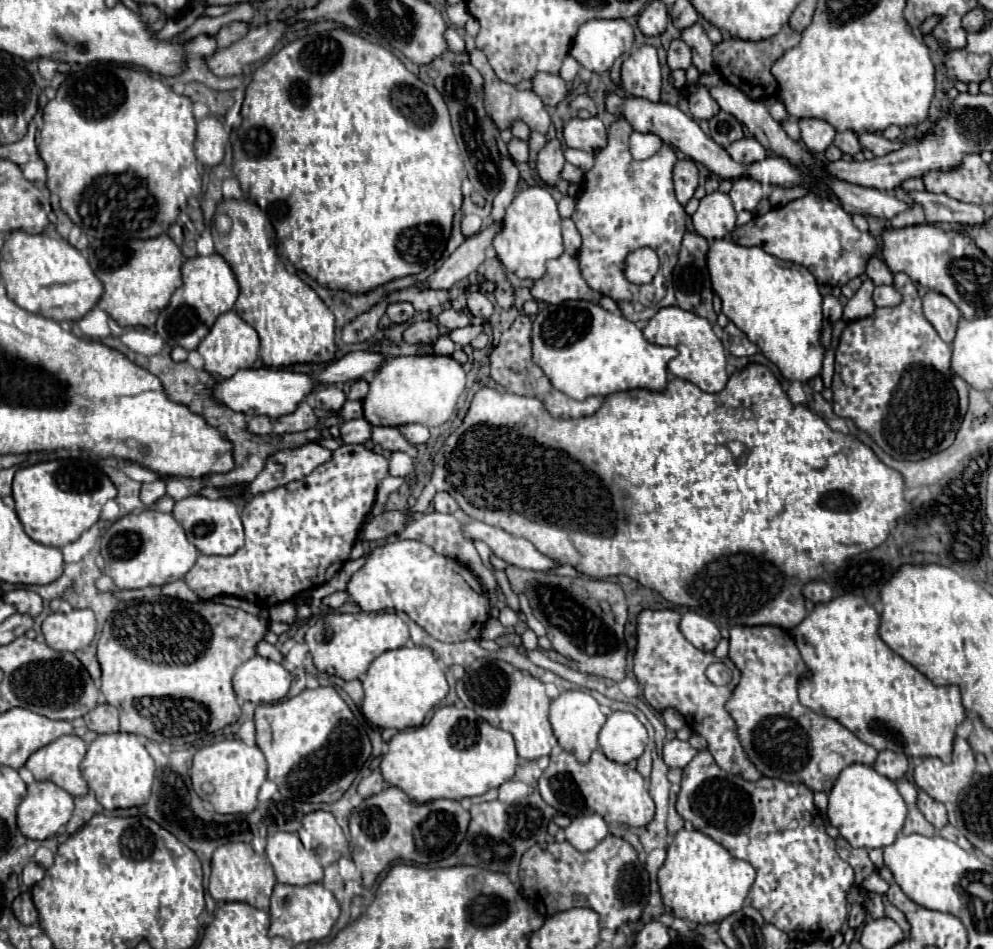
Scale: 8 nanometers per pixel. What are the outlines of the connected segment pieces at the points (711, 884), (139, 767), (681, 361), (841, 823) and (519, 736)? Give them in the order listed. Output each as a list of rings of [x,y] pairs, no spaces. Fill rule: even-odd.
[[[683,828],[675,834],[675,840],[667,848],[667,860],[659,870],[659,888],[665,906],[671,908],[677,918],[695,924],[721,922],[729,914],[737,912],[753,882],[755,870],[749,862],[733,858],[725,846],[695,828]]]
[[[125,732],[99,734],[87,748],[87,754],[81,762],[81,774],[87,780],[89,790],[95,792],[99,804],[105,810],[131,808],[131,806],[143,806],[151,796],[155,762],[135,734],[125,734]]]
[[[669,306],[669,308],[661,308],[643,328],[643,336],[647,342],[651,344],[661,344],[661,346],[673,346],[679,350],[677,358],[673,358],[669,362],[669,372],[677,378],[689,380],[691,384],[699,386],[703,392],[715,394],[721,392],[727,384],[727,372],[725,372],[725,350],[721,340],[715,336],[713,326],[705,320],[699,318],[693,312],[681,310],[677,306]]]
[[[867,764],[847,766],[833,790],[829,792],[829,822],[839,828],[841,836],[855,848],[885,848],[889,846],[903,828],[907,816],[907,804],[903,802],[897,784],[887,776],[877,774]]]
[[[475,660],[465,676],[457,682],[457,694],[465,706],[473,708],[491,726],[507,730],[513,734],[517,744],[517,754],[527,760],[537,760],[549,756],[557,744],[549,722],[549,696],[545,694],[545,684],[531,674],[525,674],[503,660]]]

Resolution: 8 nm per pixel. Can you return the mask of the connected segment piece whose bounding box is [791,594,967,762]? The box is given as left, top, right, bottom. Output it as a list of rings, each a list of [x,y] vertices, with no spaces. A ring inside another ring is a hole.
[[[843,594],[815,610],[791,630],[803,662],[811,670],[809,680],[799,682],[799,702],[819,716],[829,716],[851,730],[859,740],[875,750],[895,750],[911,758],[939,758],[951,762],[955,730],[967,718],[957,686],[933,686],[919,670],[895,654],[877,634],[879,614],[863,596]]]

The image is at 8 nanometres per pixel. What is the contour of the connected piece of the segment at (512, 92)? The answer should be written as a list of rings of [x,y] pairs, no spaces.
[[[475,48],[473,52],[469,52],[469,62],[481,72],[481,76],[483,76],[483,80],[485,80],[485,86],[483,86],[485,110],[487,110],[487,114],[491,116],[491,120],[495,122],[495,126],[497,126],[499,130],[511,128],[517,120],[521,120],[521,122],[525,122],[533,132],[547,134],[547,130],[549,130],[549,126],[551,126],[551,116],[549,116],[549,112],[545,110],[545,104],[541,102],[541,98],[539,98],[533,90],[517,90],[515,86],[501,82],[501,80],[495,76],[493,68],[489,66],[487,56],[485,56],[479,48]]]

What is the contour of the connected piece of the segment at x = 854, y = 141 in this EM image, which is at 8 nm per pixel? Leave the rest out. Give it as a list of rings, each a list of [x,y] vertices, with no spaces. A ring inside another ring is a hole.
[[[851,130],[839,132],[839,134],[835,136],[835,146],[837,146],[843,154],[849,154],[849,156],[855,156],[857,152],[863,150],[863,148],[861,148],[861,142],[859,142],[859,136],[857,136],[855,132],[851,132]]]

